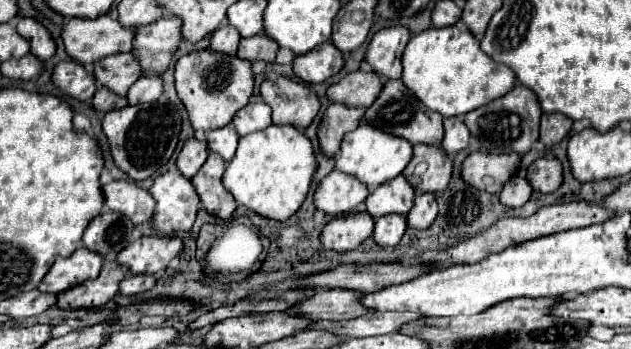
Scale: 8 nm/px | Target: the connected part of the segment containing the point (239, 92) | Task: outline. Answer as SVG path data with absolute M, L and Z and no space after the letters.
M202 49L192 51L176 61L176 91L180 101L184 103L190 123L194 129L212 131L226 127L234 115L248 105L252 93L254 93L254 75L252 75L252 63L246 59L240 59L236 55L224 55L214 53L214 49Z

